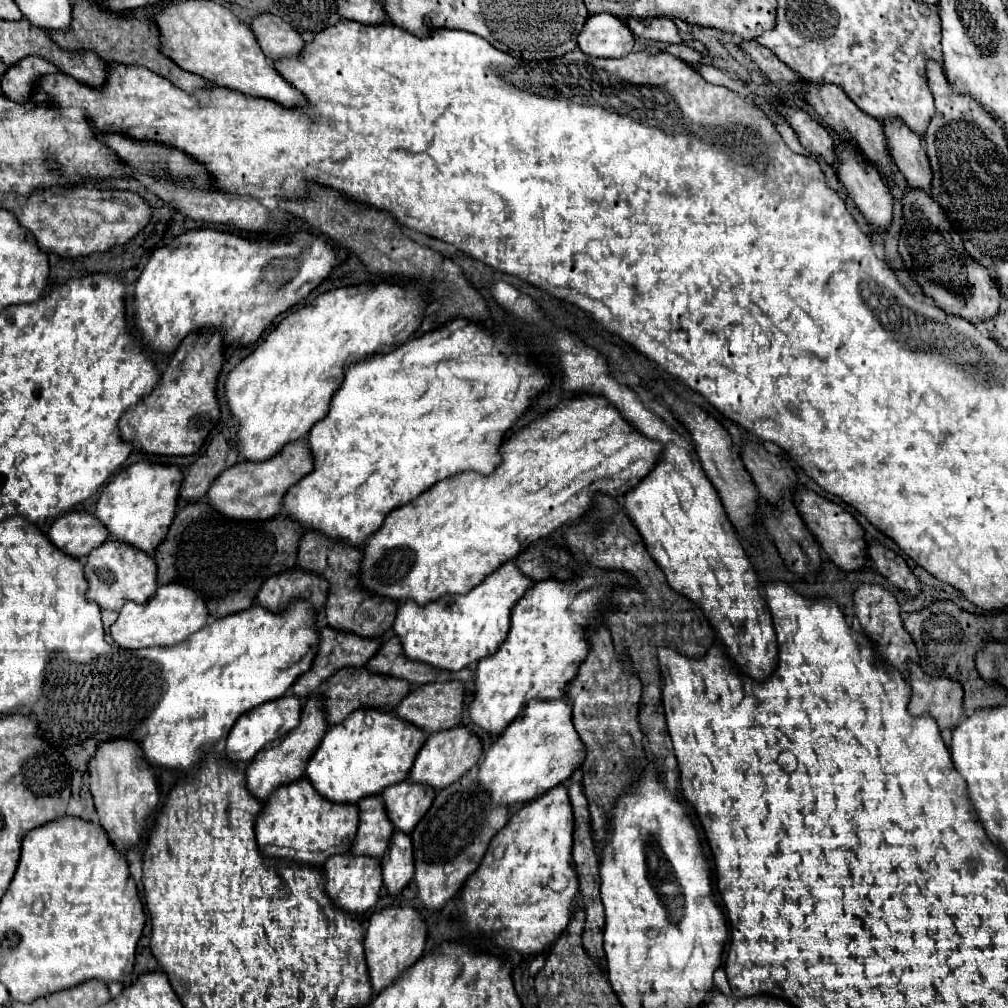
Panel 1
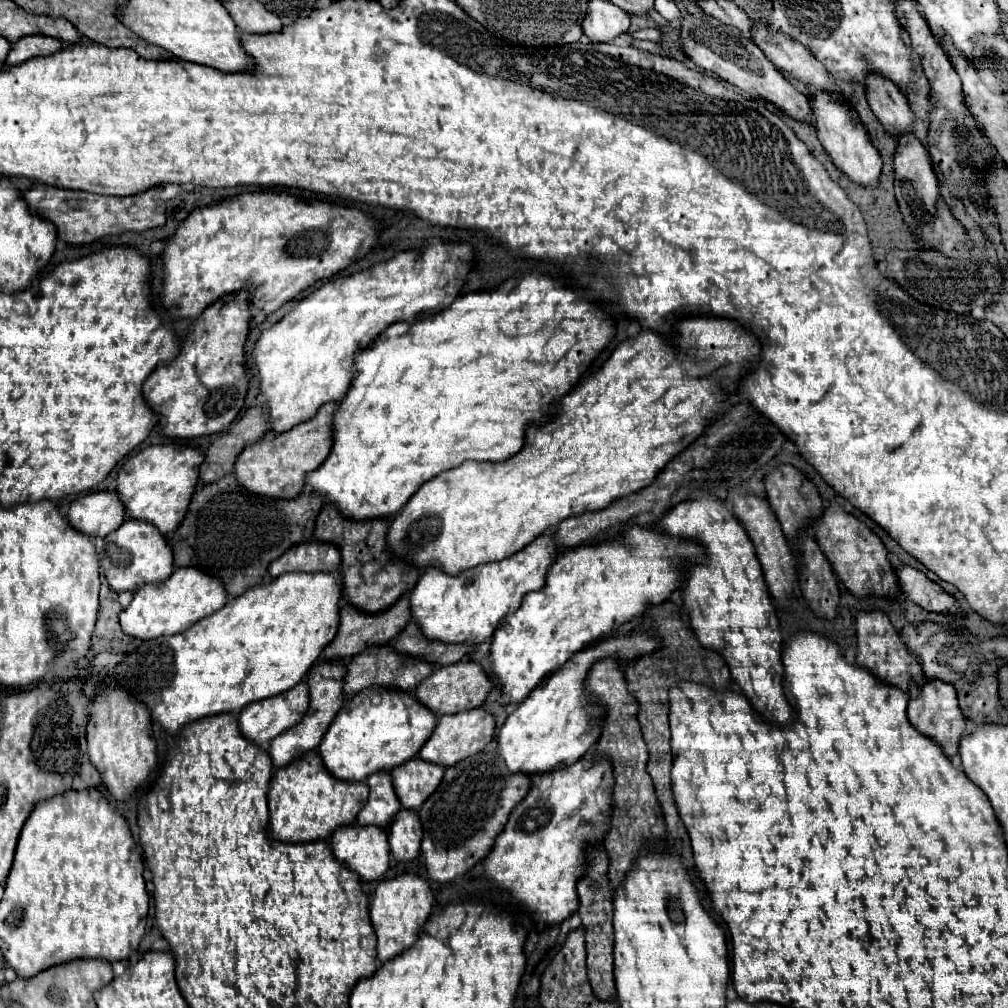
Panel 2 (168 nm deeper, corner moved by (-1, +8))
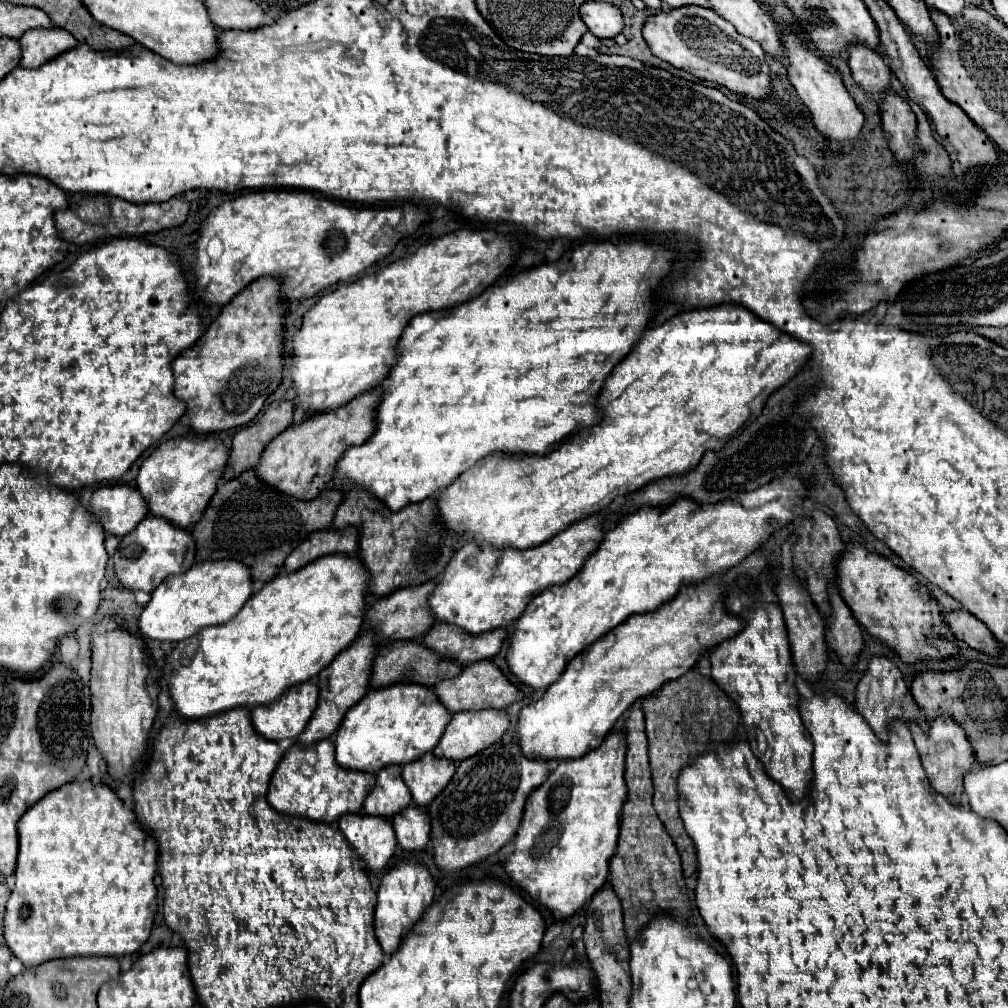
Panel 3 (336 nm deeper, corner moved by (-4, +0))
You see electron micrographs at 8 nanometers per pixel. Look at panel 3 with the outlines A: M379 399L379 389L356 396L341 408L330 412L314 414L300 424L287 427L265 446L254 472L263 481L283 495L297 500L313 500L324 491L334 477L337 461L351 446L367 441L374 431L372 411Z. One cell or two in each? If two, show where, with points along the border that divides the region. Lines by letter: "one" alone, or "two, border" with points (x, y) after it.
A: one

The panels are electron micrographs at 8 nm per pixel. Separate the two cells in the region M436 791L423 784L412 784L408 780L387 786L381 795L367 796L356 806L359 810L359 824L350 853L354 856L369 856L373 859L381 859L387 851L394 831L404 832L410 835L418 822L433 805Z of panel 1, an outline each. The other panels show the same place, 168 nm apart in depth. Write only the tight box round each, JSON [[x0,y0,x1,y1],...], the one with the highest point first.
[[381,780,436,835],[350,796,394,859]]

